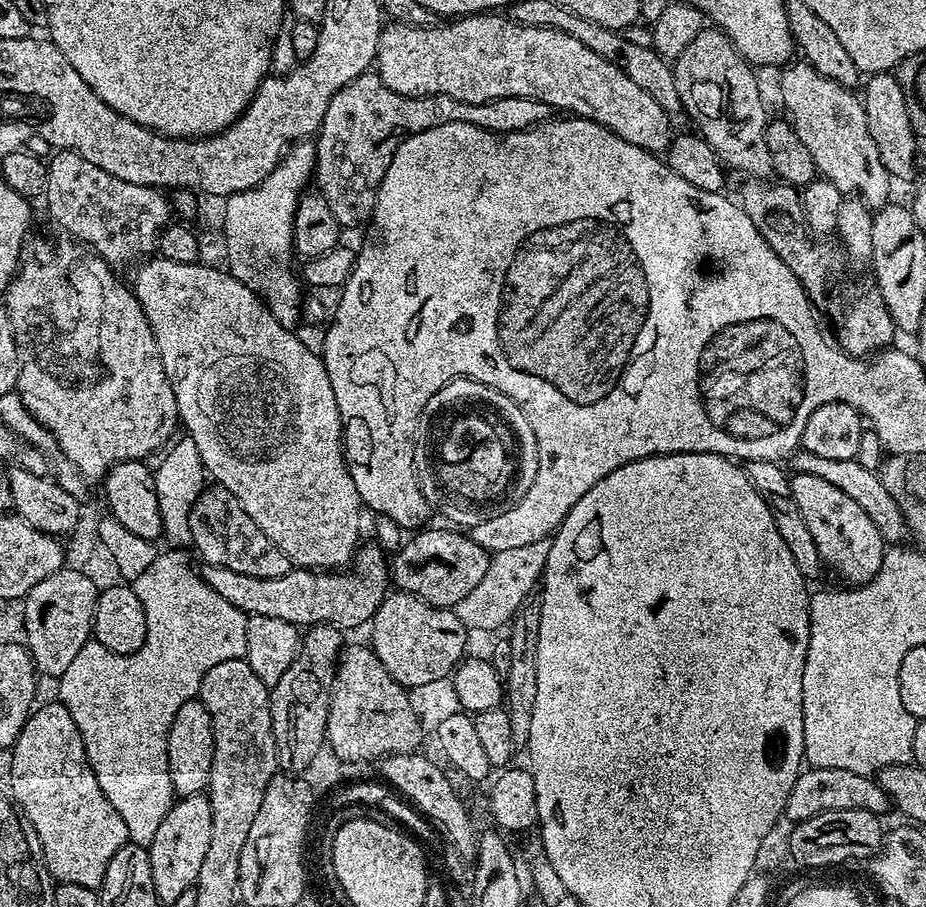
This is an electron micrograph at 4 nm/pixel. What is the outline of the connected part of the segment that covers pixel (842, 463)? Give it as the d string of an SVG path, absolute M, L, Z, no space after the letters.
M803 450L797 451L791 457L790 464L793 464L796 472L814 474L814 478L822 478L822 482L830 482L830 486L838 486L838 490L842 490L842 494L850 494L850 498L854 498L854 502L858 502L858 506L862 506L862 510L866 510L870 522L874 522L874 526L878 526L885 545L900 546L907 541L904 539L909 539L910 529L908 519L904 516L904 508L896 501L899 499L890 490L886 490L879 472L866 470L866 466L862 466L862 462L857 460L822 458L818 454L810 454Z

